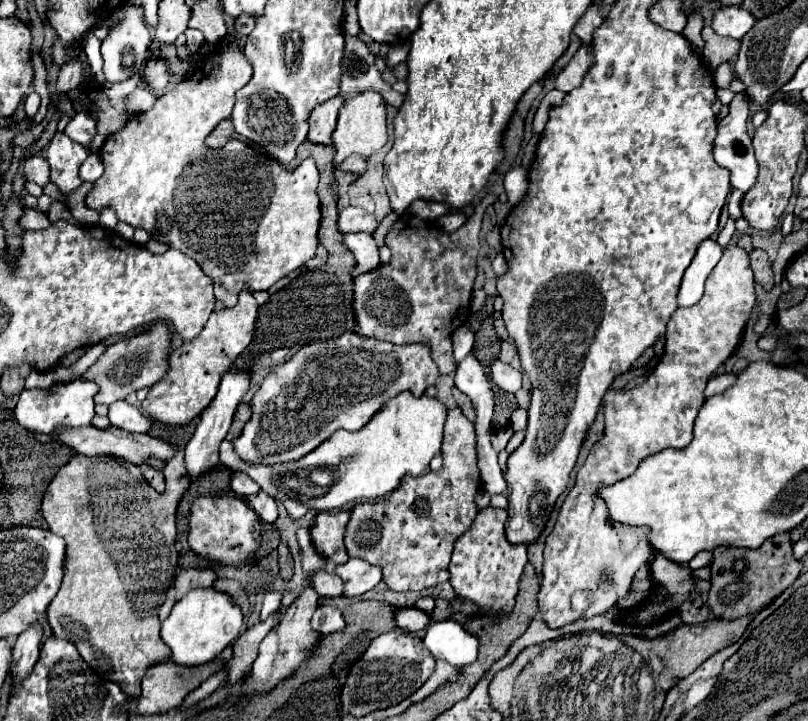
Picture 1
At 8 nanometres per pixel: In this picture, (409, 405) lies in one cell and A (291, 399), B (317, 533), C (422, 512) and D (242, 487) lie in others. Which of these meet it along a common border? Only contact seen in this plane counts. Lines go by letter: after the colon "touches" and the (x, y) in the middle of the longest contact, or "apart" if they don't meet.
A: touches (325, 439)
B: touches (328, 510)
C: touches (399, 485)
D: touches (250, 477)

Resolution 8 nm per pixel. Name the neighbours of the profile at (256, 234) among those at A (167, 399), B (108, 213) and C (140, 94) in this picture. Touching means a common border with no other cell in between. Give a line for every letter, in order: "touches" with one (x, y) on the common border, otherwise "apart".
A: touches (237, 296)
B: touches (112, 209)
C: touches (146, 110)

